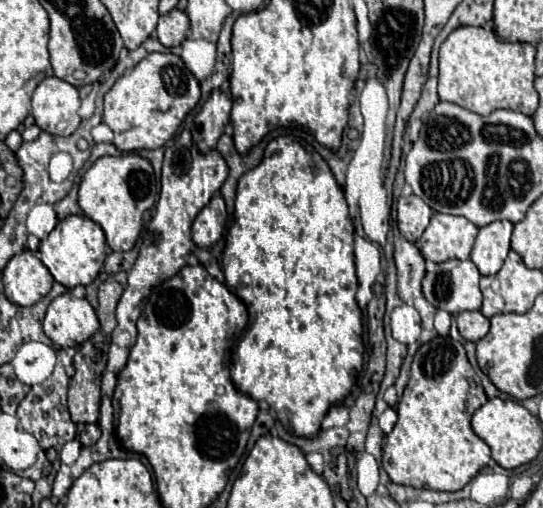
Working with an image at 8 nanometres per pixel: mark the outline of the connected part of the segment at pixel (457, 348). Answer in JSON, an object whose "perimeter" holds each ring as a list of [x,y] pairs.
{"perimeter":[[[436,336],[434,340],[422,344],[412,362],[410,382],[396,406],[398,422],[394,430],[386,436],[382,466],[394,484],[456,492],[456,490],[462,490],[484,466],[489,465],[491,450],[484,440],[480,440],[474,434],[470,426],[472,412],[468,410],[468,402],[472,402],[472,410],[474,410],[476,406],[482,406],[486,402],[486,396],[484,396],[484,388],[480,384],[478,374],[474,372],[474,368],[470,366],[466,358],[464,346],[452,340],[450,336],[448,338]]]}

